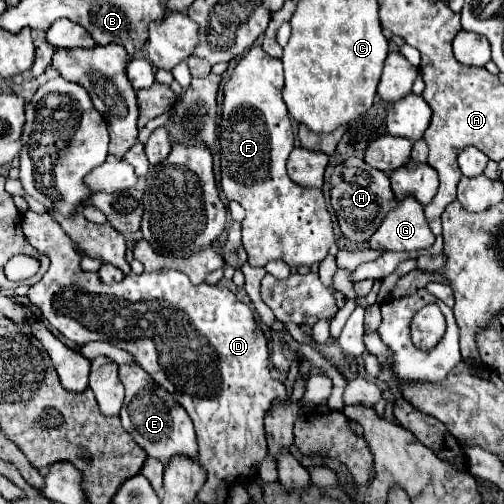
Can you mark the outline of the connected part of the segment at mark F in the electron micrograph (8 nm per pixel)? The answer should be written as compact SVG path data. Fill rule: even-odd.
M260 45L252 47L250 51L246 51L242 55L242 59L236 63L236 67L232 69L226 85L224 85L224 111L222 111L222 131L220 131L220 177L222 177L222 191L228 199L234 199L238 201L244 209L246 209L246 217L242 221L242 243L244 243L244 249L248 253L248 259L250 259L250 247L252 247L252 237L258 237L256 239L256 247L266 247L266 243L276 243L278 245L278 239L290 239L290 249L292 253L320 253L320 259L316 261L322 261L326 255L328 255L328 249L330 245L336 241L334 237L334 231L332 231L332 221L330 221L330 213L326 209L326 201L324 201L324 195L322 195L322 189L304 189L302 185L294 183L288 175L286 175L286 159L288 159L288 153L294 149L294 133L292 133L292 123L290 123L290 115L288 115L288 109L286 109L286 103L282 101L282 89L284 89L284 75L282 75L282 61L280 59L274 59L270 57Z

